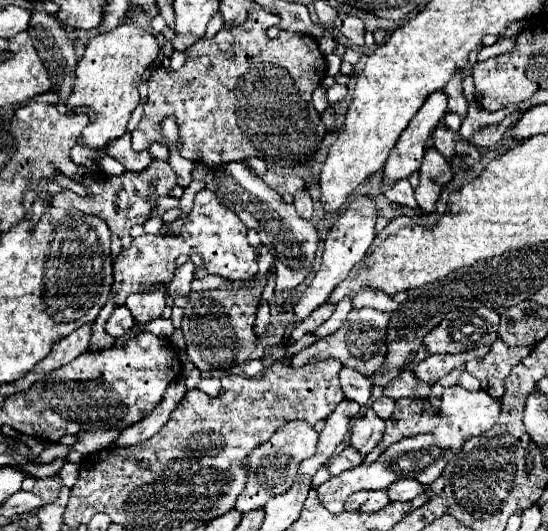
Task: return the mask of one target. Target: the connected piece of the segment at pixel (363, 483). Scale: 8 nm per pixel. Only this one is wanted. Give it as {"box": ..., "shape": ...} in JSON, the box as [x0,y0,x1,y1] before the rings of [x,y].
{"box":[317,386,501,514],"shape":[[[461,386],[445,388],[443,396],[441,396],[441,408],[439,408],[441,422],[431,434],[399,440],[399,442],[391,444],[375,462],[361,464],[361,466],[351,468],[335,478],[329,478],[323,486],[317,488],[323,506],[329,512],[339,514],[339,512],[343,512],[343,504],[345,504],[347,496],[351,496],[353,492],[381,490],[381,488],[387,488],[389,484],[393,484],[395,480],[409,478],[409,476],[419,480],[423,486],[433,484],[443,474],[447,462],[451,460],[449,452],[459,452],[467,440],[493,428],[499,418],[499,412],[501,412],[501,404],[497,400],[493,400],[491,396],[487,396],[487,392],[483,392],[483,390],[469,392]]]}

